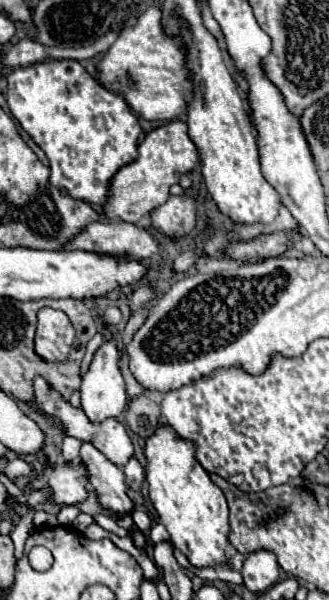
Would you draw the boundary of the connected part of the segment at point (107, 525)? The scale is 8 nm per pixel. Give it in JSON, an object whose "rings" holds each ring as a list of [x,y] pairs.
{"rings":[[[98,513],[98,515],[94,515],[94,521],[96,521],[96,525],[100,525],[104,531],[108,531],[108,533],[112,533],[112,535],[118,535],[118,537],[128,537],[128,533],[108,515],[108,513]]]}

